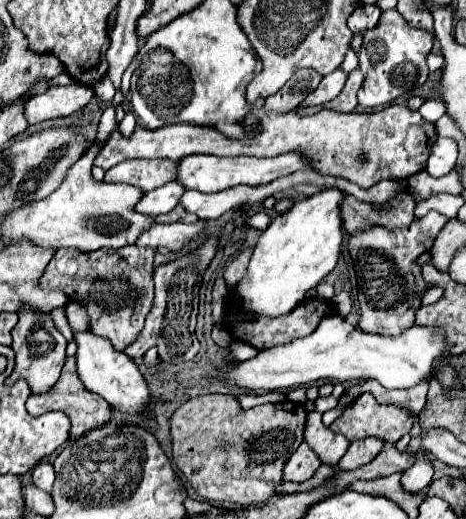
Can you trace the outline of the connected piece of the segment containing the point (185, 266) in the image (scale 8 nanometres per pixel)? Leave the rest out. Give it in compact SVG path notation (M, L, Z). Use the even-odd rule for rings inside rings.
M206 241L194 253L188 253L178 261L156 267L156 271L154 271L154 291L156 291L154 305L146 317L146 325L140 331L138 339L132 345L128 345L128 349L124 351L128 357L132 357L132 359L142 357L154 343L158 347L158 357L162 363L184 365L190 359L194 359L194 355L200 349L200 343L194 335L196 313L198 313L198 289L202 283L202 273L208 267L210 259L214 257L216 247L218 247L216 241Z

